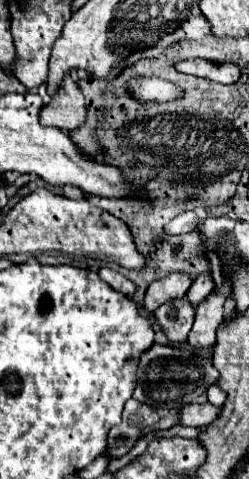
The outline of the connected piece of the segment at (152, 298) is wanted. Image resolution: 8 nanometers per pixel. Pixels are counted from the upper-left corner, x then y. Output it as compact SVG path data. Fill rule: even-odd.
M169 273L167 277L153 281L145 293L145 309L153 313L159 305L163 305L167 299L183 297L191 287L191 277L185 273Z

